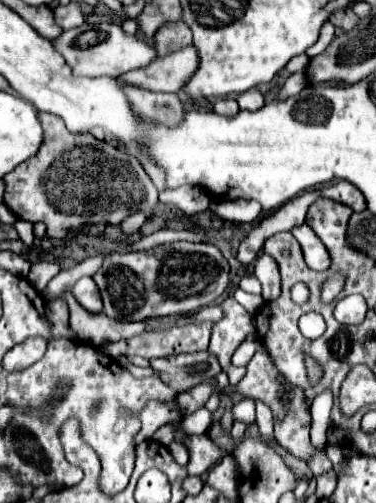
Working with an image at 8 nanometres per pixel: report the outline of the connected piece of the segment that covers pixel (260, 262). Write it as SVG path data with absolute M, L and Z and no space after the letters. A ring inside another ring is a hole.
M261 255L255 263L255 277L261 281L263 285L263 299L269 301L269 275L277 273L277 263L273 261L273 257L269 255Z

